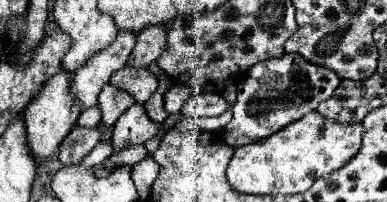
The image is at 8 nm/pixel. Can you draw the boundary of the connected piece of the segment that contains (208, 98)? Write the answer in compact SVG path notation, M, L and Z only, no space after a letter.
M197 94L185 102L181 112L191 118L199 118L199 116L219 116L229 108L231 104L221 94Z

